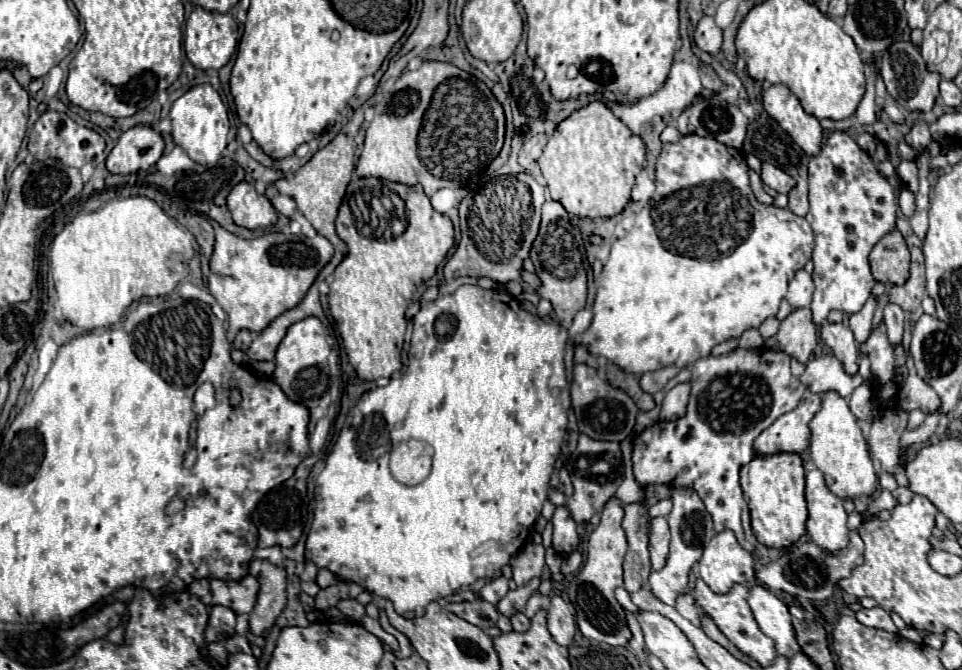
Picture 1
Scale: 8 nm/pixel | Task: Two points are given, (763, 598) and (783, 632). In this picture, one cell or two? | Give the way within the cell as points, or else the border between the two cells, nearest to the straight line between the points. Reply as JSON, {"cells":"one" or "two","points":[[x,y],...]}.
{"cells":"one","points":[[783,630]]}

